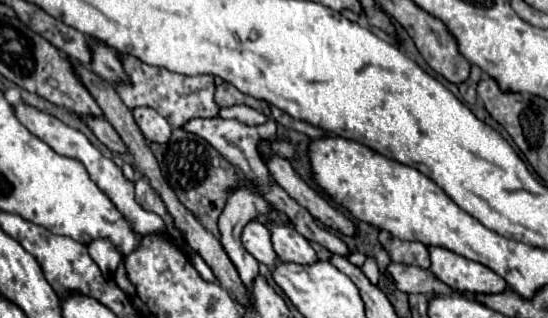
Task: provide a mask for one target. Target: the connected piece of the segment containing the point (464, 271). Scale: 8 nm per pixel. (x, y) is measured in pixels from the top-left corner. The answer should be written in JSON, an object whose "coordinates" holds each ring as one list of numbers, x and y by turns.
{"coordinates":[[431,246,431,272,459,294,501,294,507,290,505,280,479,262,471,262,451,250]]}

